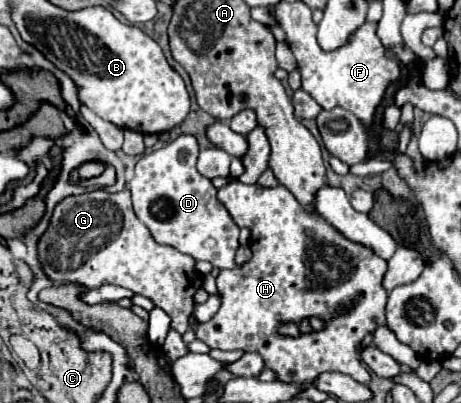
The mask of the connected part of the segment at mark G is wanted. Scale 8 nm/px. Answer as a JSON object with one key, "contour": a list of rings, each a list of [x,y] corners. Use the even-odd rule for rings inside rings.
{"contour":[[[99,188],[93,192],[79,194],[79,196],[63,198],[51,214],[49,228],[37,242],[37,256],[39,256],[45,276],[53,282],[77,284],[85,288],[95,288],[101,284],[123,286],[135,294],[149,298],[157,308],[165,310],[171,318],[173,330],[177,330],[179,334],[185,334],[189,330],[189,314],[195,308],[193,294],[201,286],[201,276],[193,268],[195,260],[187,254],[181,254],[179,250],[171,246],[157,244],[151,238],[151,232],[147,230],[147,226],[133,212],[129,188],[125,188],[123,192],[115,192],[115,194]]]}

